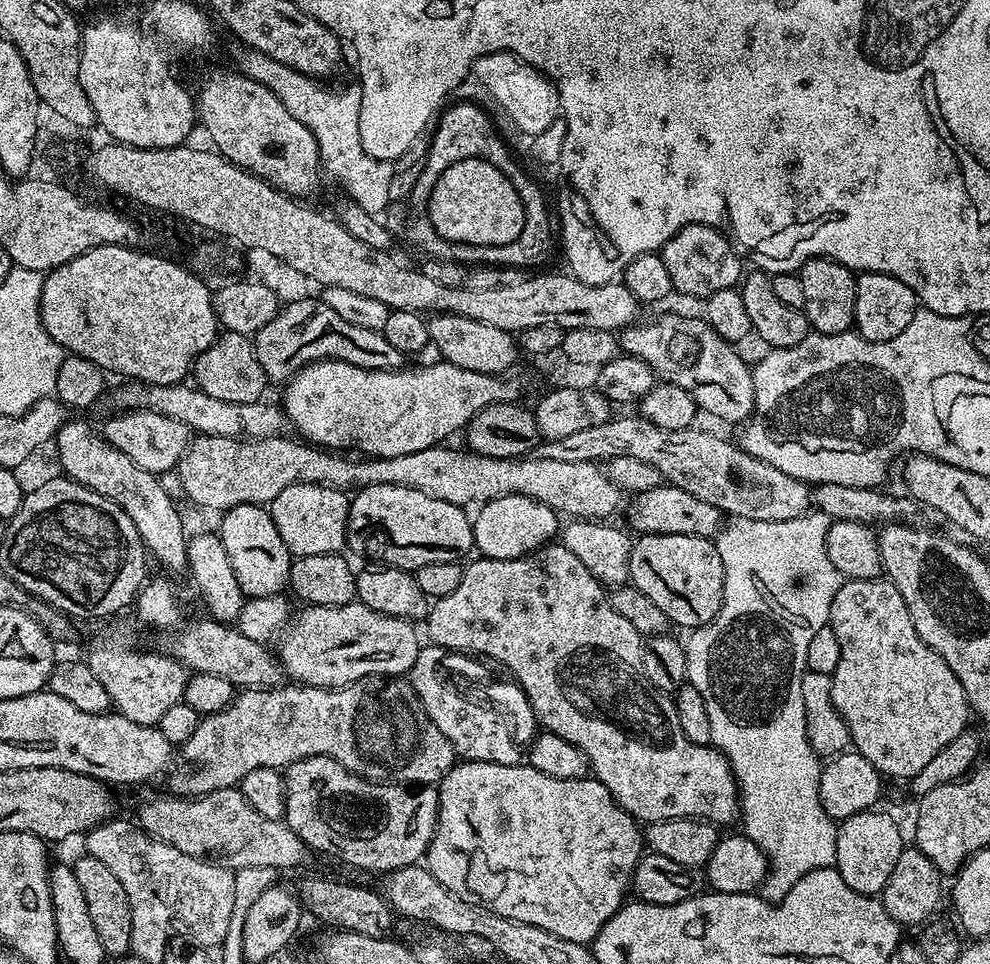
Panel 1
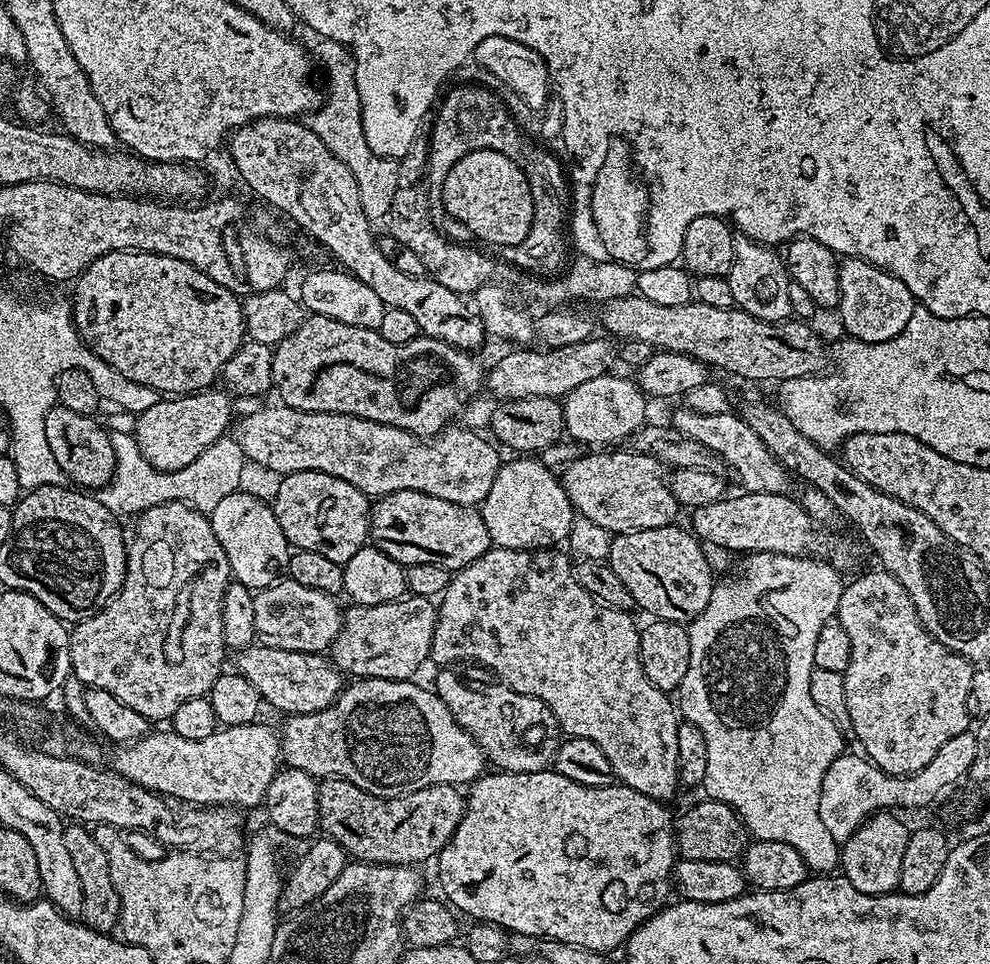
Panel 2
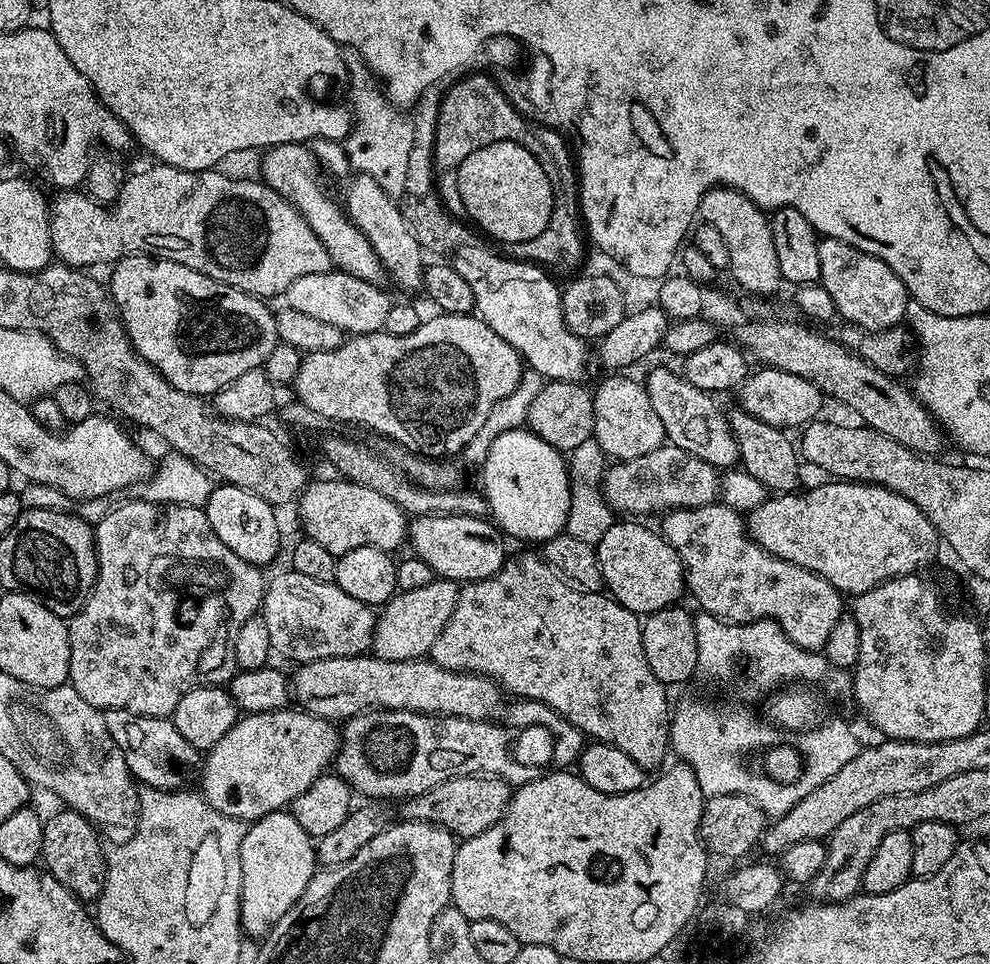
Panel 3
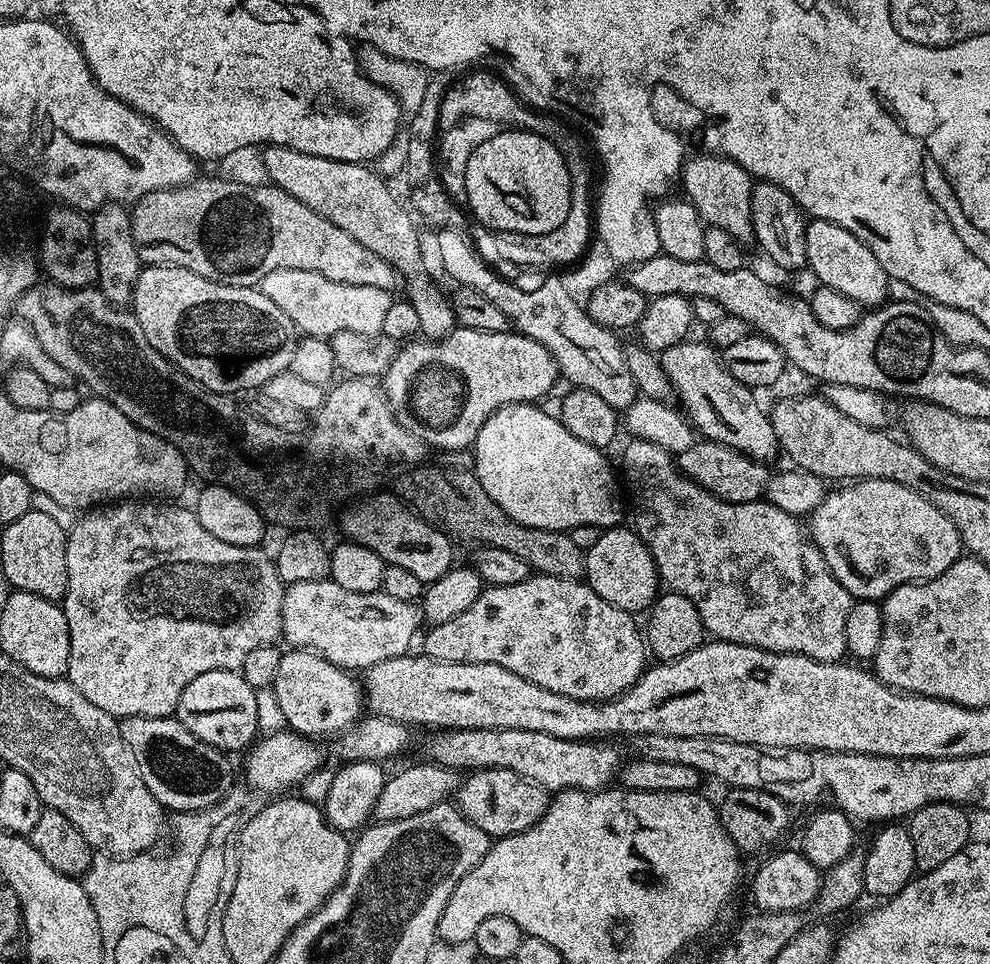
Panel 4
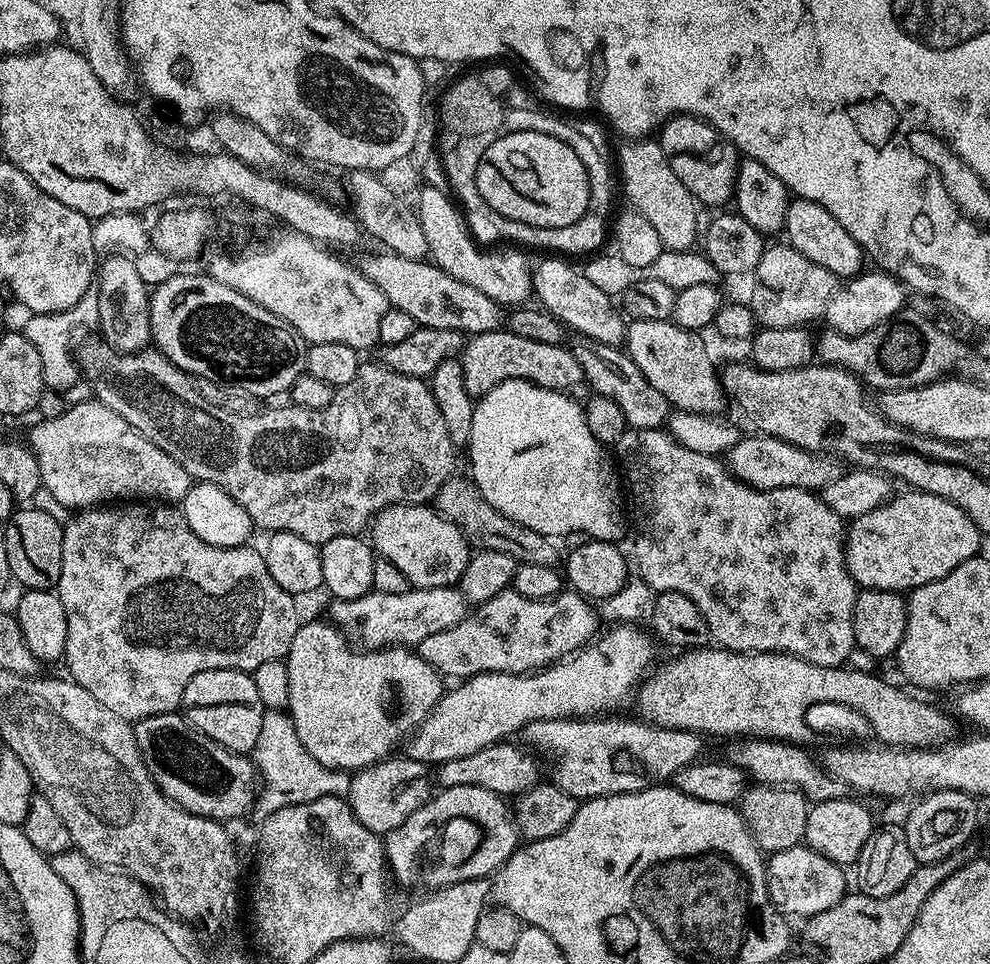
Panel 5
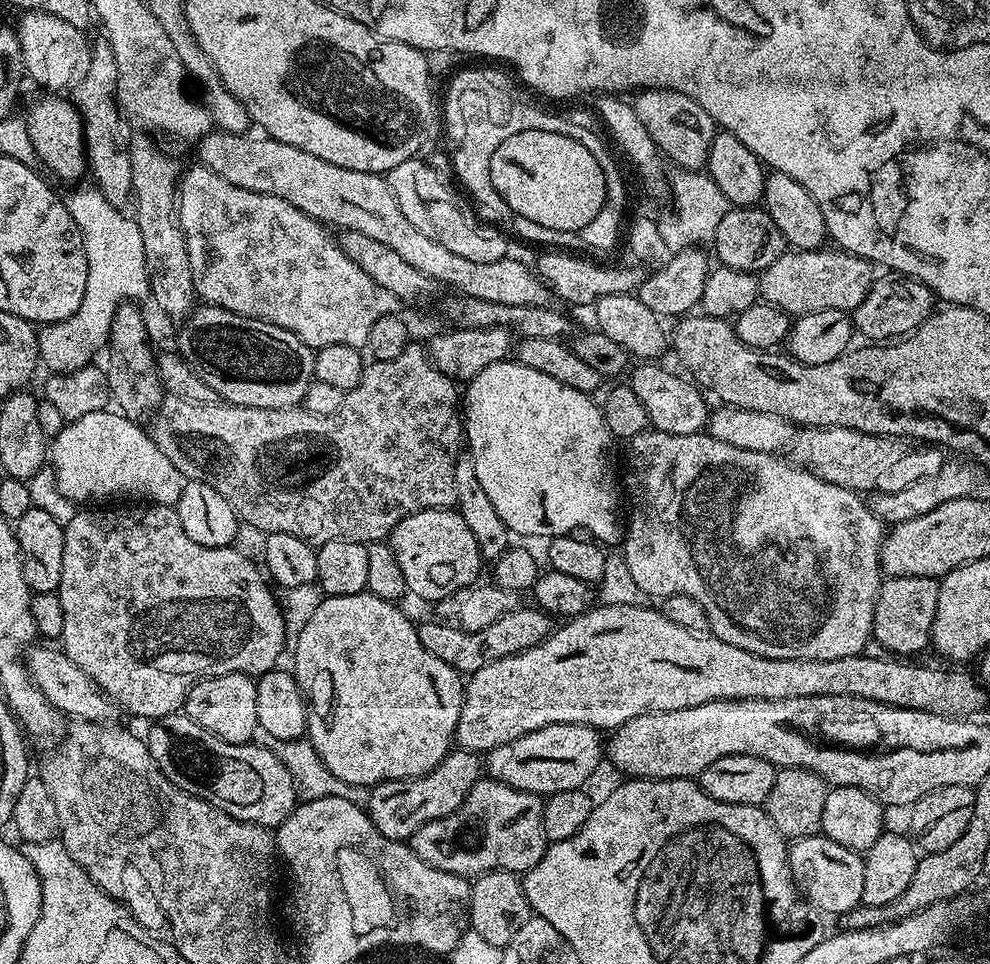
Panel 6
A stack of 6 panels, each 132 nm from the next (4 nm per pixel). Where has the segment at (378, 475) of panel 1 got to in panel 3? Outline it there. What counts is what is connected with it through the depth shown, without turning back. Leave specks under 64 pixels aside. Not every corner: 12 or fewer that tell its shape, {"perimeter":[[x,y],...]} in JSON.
{"perimeter":[[665,442],[613,463],[613,513],[648,518],[717,503],[721,473]]}

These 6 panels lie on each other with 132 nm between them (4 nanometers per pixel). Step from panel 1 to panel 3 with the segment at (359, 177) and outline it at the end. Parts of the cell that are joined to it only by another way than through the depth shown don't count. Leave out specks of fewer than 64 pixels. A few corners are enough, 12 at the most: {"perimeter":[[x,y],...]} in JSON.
{"perimeter":[[341,47],[356,174],[405,195],[412,120],[358,50]]}

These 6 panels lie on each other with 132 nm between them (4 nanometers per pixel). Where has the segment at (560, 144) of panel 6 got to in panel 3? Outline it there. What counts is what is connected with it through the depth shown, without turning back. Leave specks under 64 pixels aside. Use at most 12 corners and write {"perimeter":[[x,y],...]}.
{"perimeter":[[503,140],[457,184],[468,220],[505,246],[536,238],[554,190],[538,158]]}

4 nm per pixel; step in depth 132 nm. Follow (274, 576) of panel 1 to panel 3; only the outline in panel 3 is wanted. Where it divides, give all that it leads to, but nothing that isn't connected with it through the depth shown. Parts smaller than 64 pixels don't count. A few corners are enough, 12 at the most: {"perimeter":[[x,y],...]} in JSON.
{"perimeter":[[217,483],[203,507],[214,534],[246,562],[280,552],[277,509]]}

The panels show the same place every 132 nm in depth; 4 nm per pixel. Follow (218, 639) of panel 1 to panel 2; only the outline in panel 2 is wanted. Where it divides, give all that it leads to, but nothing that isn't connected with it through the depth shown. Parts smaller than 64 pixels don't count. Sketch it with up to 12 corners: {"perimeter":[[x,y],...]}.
{"perimeter":[[253,642],[235,672],[288,716],[328,707],[342,687],[324,654]]}

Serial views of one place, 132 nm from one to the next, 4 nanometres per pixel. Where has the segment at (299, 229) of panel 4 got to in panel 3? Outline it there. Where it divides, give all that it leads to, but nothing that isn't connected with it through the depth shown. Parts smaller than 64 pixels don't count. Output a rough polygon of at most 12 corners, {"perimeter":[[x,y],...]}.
{"perimeter":[[169,164],[111,206],[50,204],[52,251],[88,270],[173,260],[261,298],[333,271],[259,179]]}

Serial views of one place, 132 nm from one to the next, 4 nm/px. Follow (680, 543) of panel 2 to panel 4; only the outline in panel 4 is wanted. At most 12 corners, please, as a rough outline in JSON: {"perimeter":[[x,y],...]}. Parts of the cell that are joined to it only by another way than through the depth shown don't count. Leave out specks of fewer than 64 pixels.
{"perimeter":[[628,526],[601,531],[583,579],[598,598],[633,614],[662,584]]}

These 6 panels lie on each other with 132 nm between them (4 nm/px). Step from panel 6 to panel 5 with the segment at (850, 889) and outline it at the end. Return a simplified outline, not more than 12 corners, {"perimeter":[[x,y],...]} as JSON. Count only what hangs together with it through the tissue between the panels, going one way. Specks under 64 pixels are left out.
{"perimeter":[[807,846],[771,853],[772,904],[789,918],[849,891],[841,865]]}

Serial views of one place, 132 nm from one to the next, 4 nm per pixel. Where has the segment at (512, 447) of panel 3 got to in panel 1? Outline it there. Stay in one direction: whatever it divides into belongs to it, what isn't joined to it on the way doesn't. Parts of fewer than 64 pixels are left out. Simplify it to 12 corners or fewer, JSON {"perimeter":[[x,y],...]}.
{"perimeter":[[529,496],[487,501],[475,551],[513,560],[557,535],[558,513]]}

